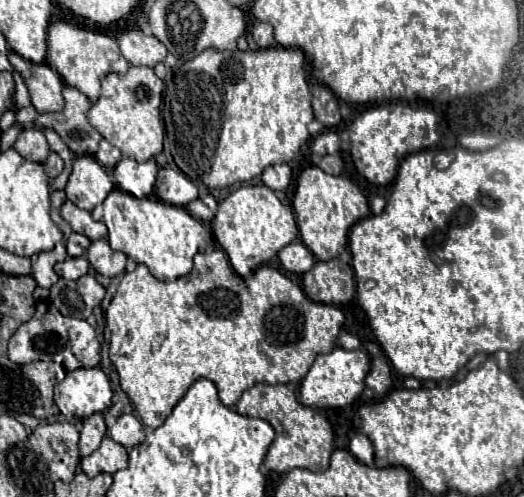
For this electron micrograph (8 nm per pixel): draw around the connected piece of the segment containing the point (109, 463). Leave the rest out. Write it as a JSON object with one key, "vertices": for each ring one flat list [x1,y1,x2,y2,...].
{"vertices":[[108,435,102,439,100,447,86,459,82,459,82,469,88,477,96,477,98,473,116,473,128,467,128,453,126,449,112,441]]}

